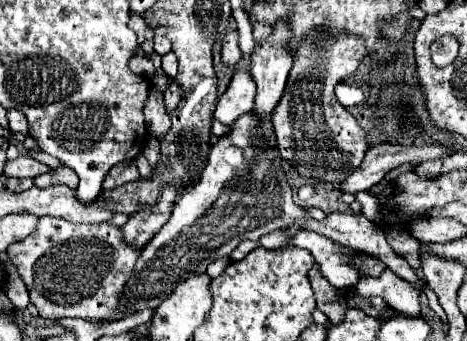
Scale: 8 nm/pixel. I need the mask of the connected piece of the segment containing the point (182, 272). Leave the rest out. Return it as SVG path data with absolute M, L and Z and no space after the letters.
M248 112L230 128L226 136L212 144L208 164L200 180L184 190L174 204L170 220L142 248L132 278L124 284L116 312L128 316L146 308L154 310L168 296L168 292L180 284L180 280L186 280L196 272L204 272L212 260L228 256L242 240L258 240L260 236L276 230L290 230L294 224L322 234L342 246L380 258L394 274L414 284L418 292L424 292L420 276L400 254L392 250L380 226L374 226L374 222L362 214L334 212L322 222L310 220L304 214L304 208L294 204L290 184L282 170L282 158L276 152L274 128L272 124L256 124L256 120L252 120L252 112Z

